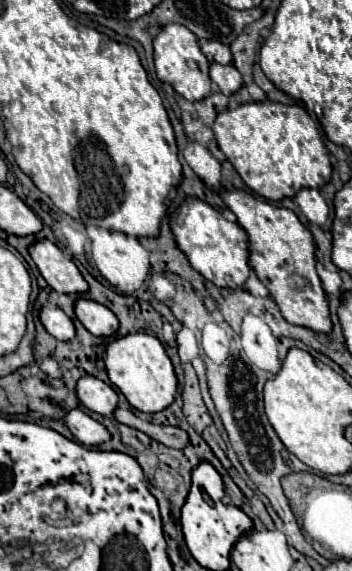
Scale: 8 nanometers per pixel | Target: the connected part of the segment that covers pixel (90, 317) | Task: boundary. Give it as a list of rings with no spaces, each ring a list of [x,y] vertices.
[[[80,299],[76,303],[76,317],[96,337],[110,337],[118,331],[116,315],[96,301]]]

